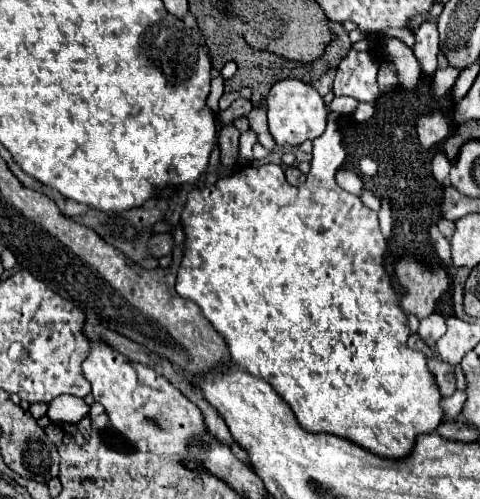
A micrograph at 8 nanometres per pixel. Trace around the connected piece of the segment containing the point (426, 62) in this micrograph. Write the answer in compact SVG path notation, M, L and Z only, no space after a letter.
M426 21L416 31L416 43L412 47L414 57L418 59L420 71L426 77L432 77L436 71L436 55L438 55L438 29L434 21Z

